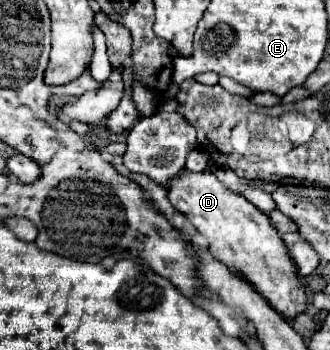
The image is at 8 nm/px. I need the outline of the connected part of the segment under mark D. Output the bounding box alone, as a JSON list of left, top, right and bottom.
[168,170,306,318]

